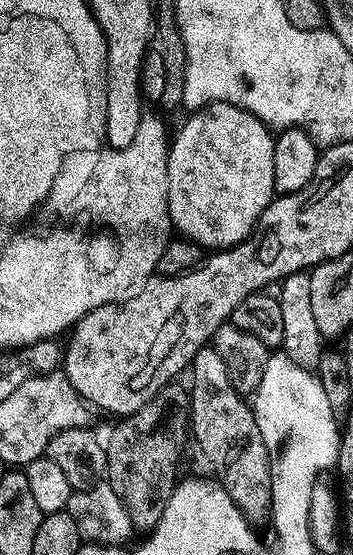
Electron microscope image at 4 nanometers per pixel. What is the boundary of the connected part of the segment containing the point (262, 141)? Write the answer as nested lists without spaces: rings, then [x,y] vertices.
[[[211,102],[209,106],[201,106],[199,110],[189,113],[188,119],[180,126],[180,131],[171,139],[168,147],[168,211],[172,217],[173,227],[183,237],[196,242],[205,248],[211,248],[213,251],[222,250],[237,246],[239,242],[244,241],[252,233],[256,226],[256,221],[262,216],[262,212],[272,202],[276,189],[274,188],[274,144],[276,139],[273,131],[258,116],[238,108],[234,104],[225,102]]]

